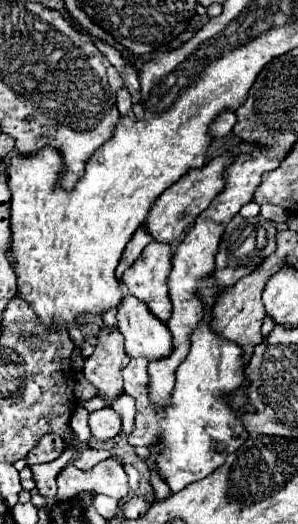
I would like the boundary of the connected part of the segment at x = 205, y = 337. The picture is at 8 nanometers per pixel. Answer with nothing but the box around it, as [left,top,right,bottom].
[124,277,248,493]

